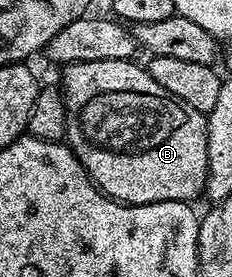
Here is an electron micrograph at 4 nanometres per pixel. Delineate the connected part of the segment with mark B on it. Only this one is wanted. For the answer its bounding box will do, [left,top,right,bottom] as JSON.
[63,60,208,206]

